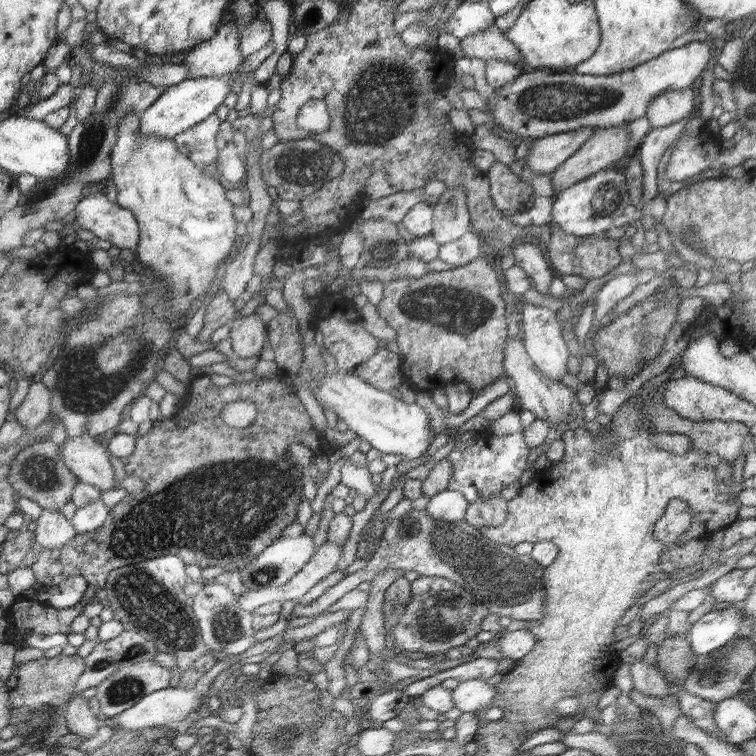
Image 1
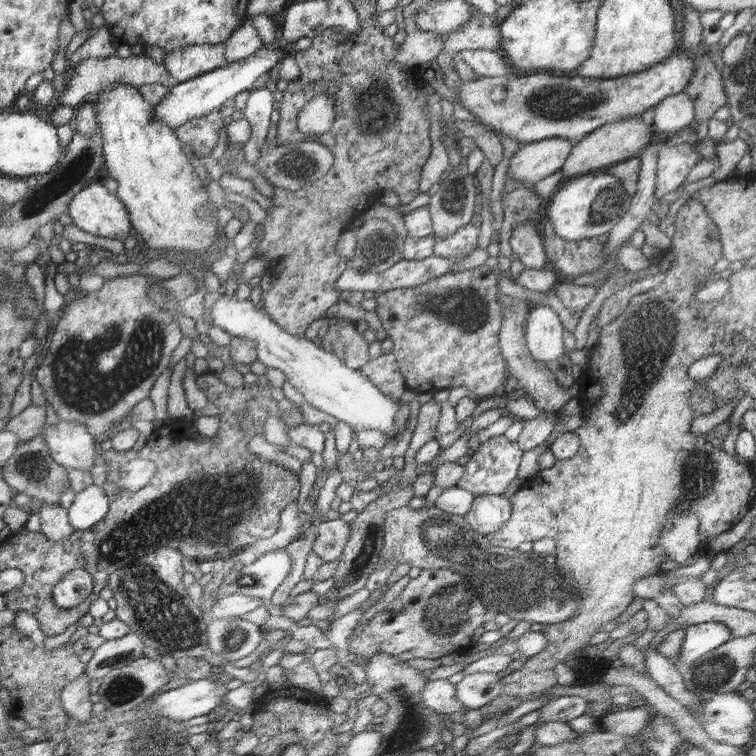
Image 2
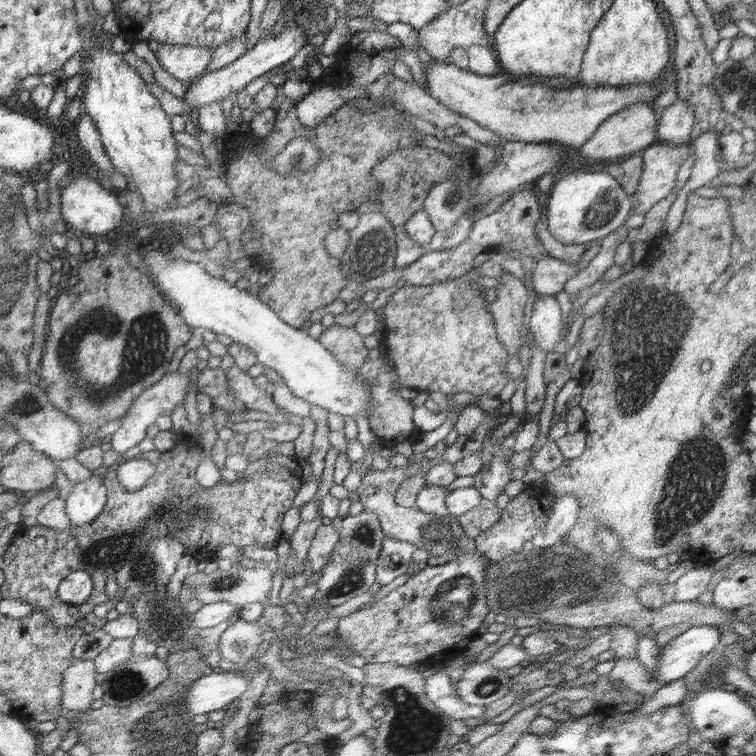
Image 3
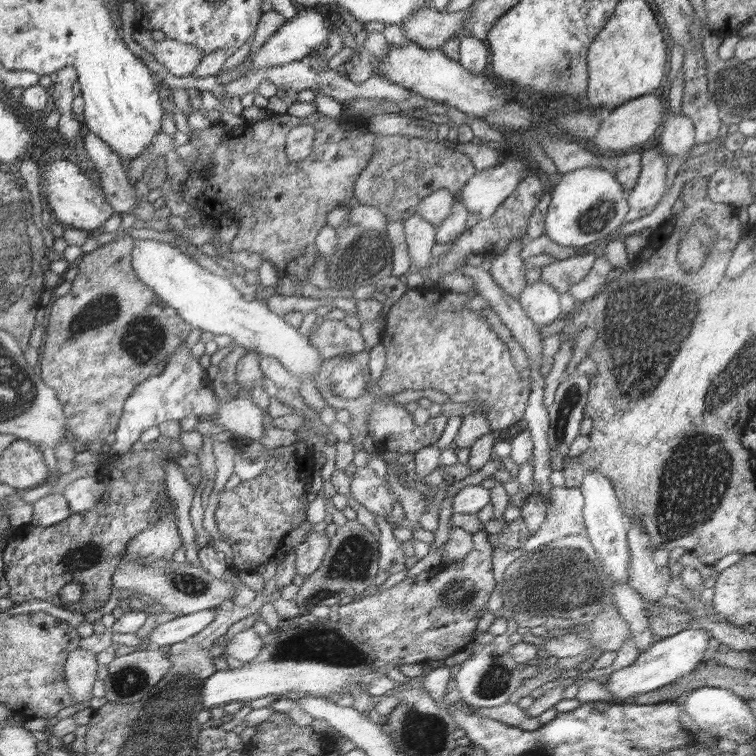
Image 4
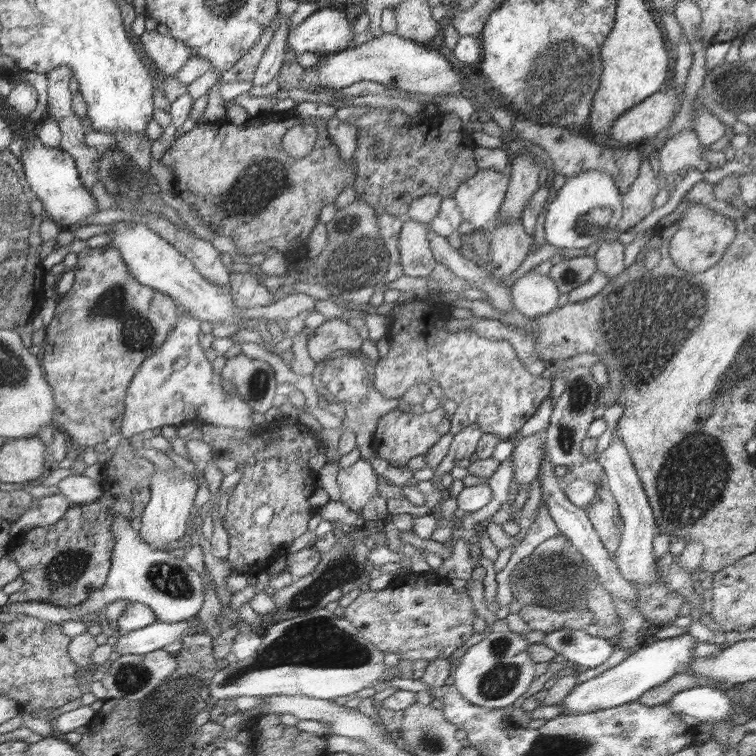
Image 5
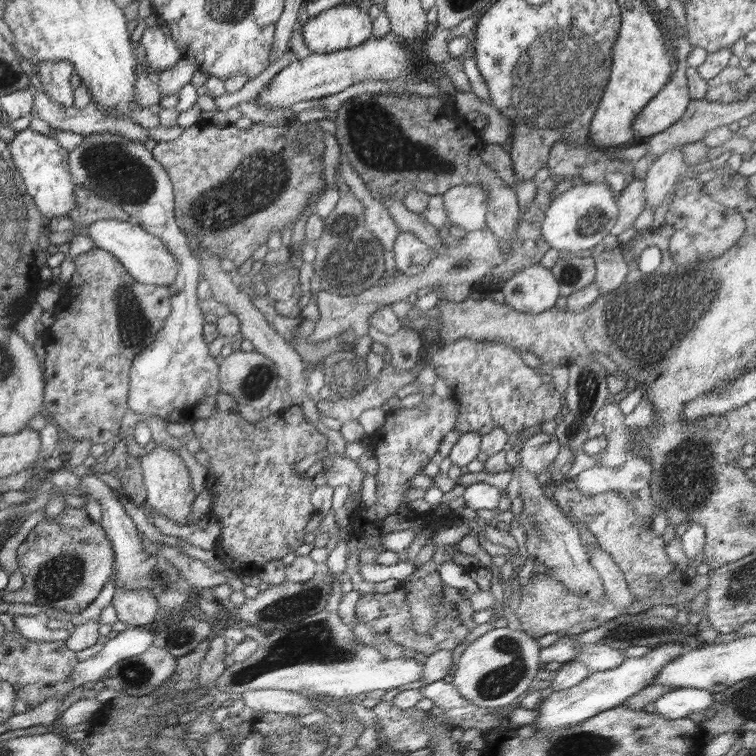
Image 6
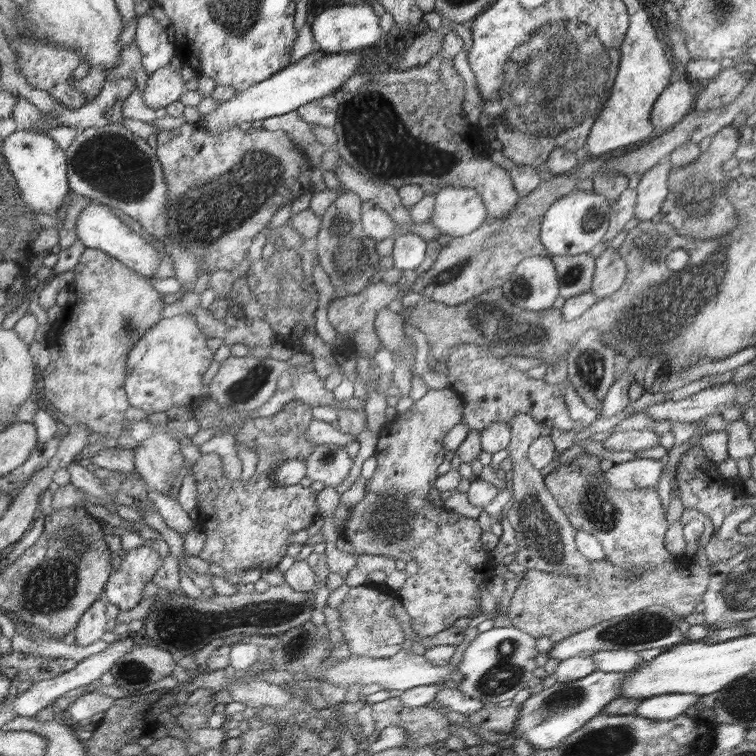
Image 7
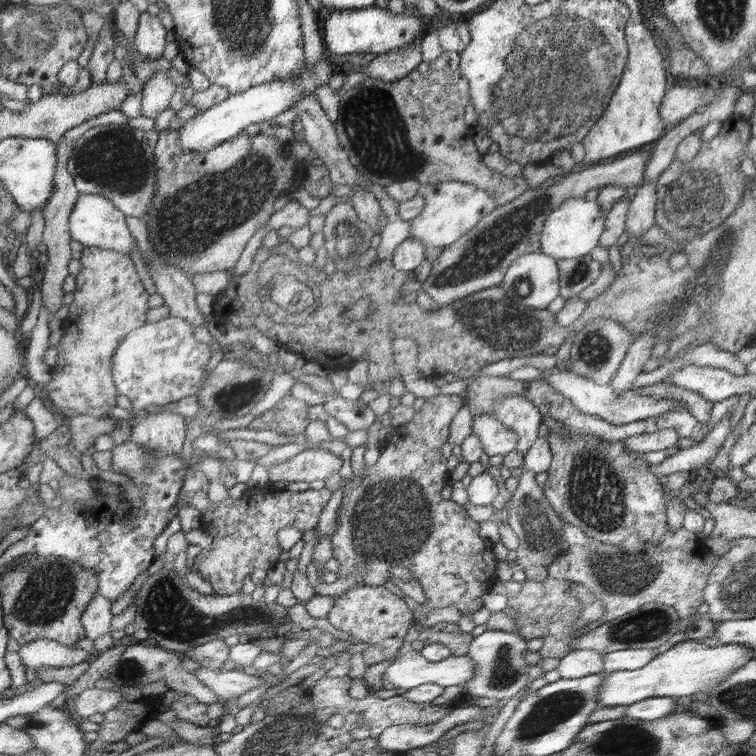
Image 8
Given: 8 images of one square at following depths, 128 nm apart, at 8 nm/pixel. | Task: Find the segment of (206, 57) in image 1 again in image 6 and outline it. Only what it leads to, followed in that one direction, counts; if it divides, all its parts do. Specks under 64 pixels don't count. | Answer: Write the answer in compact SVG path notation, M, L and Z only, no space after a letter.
M147 26L140 44L146 52L146 65L156 72L172 69L183 59L183 51L176 46L175 40L172 40L168 34L164 34L159 26Z

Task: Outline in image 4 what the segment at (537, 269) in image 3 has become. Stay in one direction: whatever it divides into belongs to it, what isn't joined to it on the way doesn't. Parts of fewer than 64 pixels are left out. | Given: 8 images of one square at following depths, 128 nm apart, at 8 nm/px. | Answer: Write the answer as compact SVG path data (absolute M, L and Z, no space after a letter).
M597 252L574 255L567 259L556 259L543 266L539 280L547 282L559 293L568 292L572 285L583 280L591 272L592 265L597 259Z

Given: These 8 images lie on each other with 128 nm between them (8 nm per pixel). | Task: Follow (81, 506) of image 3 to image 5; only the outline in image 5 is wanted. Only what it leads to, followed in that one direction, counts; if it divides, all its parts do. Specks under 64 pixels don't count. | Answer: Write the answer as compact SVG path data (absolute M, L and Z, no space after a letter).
M69 475L60 480L58 487L72 505L89 505L103 493L99 480L84 475Z

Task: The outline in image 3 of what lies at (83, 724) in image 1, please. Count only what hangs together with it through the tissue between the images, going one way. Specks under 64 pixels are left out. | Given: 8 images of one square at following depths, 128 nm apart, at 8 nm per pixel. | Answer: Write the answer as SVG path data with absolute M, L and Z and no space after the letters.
M76 659L72 663L72 667L68 667L68 670L64 671L64 681L63 686L66 688L66 693L64 693L63 705L64 708L68 710L76 710L76 712L87 711L90 708L90 704L94 700L92 697L92 690L96 688L96 664L93 660L81 660Z

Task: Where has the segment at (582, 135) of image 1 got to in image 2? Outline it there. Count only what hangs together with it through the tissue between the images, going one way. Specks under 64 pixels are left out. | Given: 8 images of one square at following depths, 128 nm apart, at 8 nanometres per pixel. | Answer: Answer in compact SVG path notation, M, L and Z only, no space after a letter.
M558 137L521 144L510 159L508 175L524 184L544 181L560 172L573 147L571 140Z

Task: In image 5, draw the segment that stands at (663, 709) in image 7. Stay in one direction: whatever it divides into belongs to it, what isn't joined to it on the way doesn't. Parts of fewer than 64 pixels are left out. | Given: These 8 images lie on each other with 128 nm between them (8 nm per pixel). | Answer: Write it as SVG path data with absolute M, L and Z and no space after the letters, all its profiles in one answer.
M702 685L687 688L675 694L668 702L668 706L676 714L688 714L698 718L700 722L718 724L729 718L739 709L733 704L731 698L726 696L720 688Z

